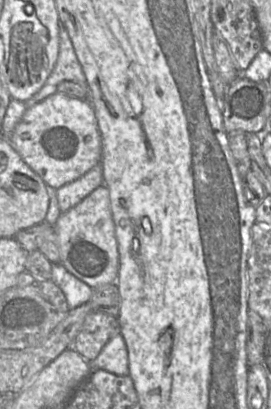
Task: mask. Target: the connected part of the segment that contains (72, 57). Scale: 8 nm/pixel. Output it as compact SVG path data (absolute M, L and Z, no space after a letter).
M61 27L60 50L56 65L44 86L25 102L26 109L35 102L43 101L47 97L57 93L58 85L63 81L74 81L80 84L88 85L70 35L64 27Z

